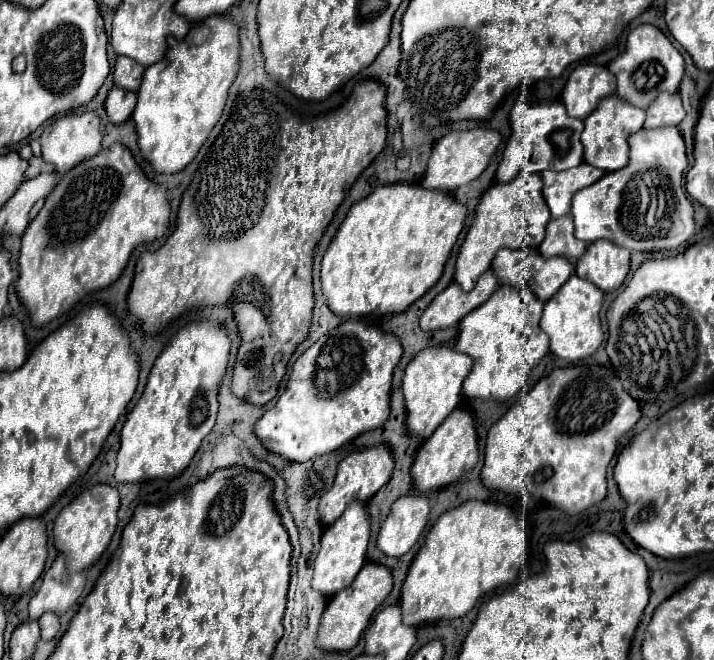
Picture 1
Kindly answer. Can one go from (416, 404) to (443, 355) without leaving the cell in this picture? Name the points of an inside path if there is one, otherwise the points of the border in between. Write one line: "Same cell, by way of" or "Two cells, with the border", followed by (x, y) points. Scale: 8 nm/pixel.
Same cell, by way of (425, 396)

